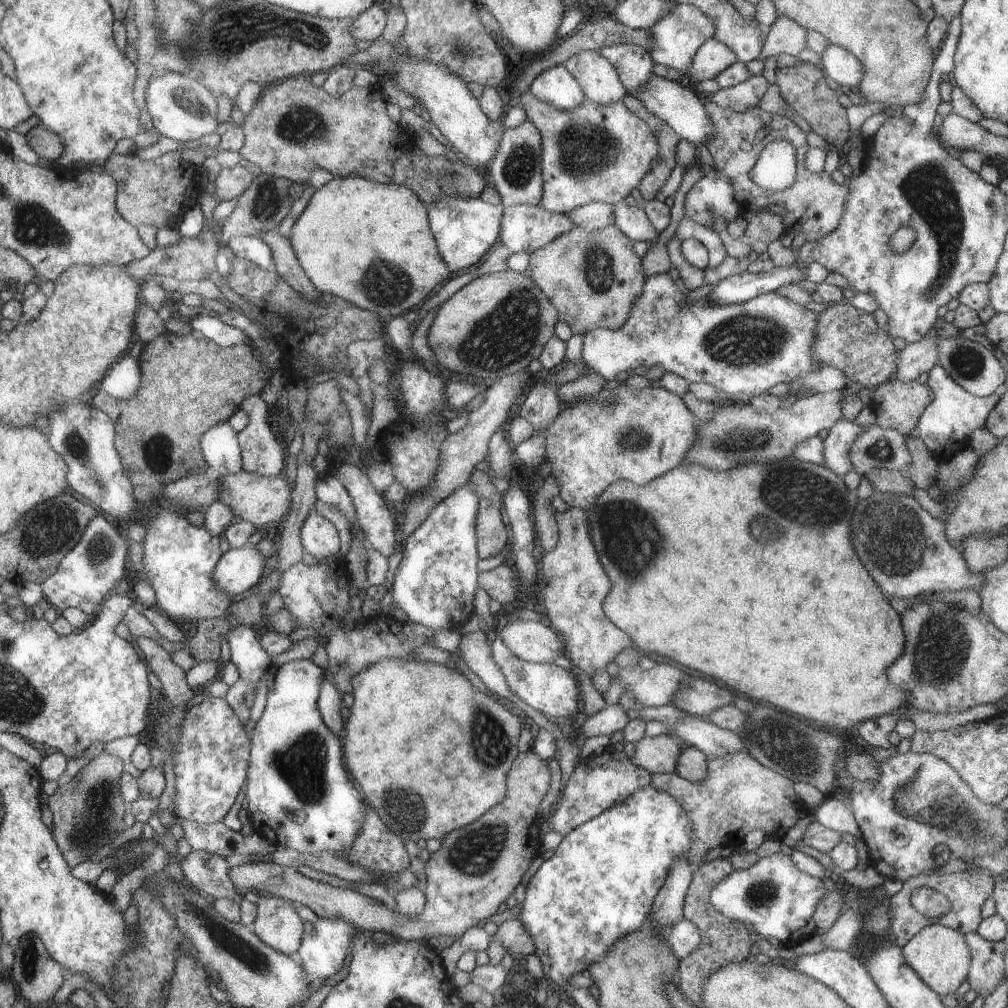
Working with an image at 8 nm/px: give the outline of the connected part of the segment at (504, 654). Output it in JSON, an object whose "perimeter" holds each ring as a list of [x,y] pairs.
{"perimeter":[[[499,635],[492,637],[493,659],[500,665],[506,675],[509,690],[521,698],[528,706],[539,710],[553,722],[572,720],[578,712],[578,684],[576,684],[577,671],[563,669],[556,664],[531,663],[517,656]]]}

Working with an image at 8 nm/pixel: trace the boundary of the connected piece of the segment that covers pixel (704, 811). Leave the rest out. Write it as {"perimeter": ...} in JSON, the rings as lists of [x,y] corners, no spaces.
{"perimeter":[[[748,752],[730,753],[723,757],[709,759],[708,774],[702,782],[693,783],[680,778],[674,773],[651,773],[651,786],[667,792],[689,814],[693,822],[693,838],[689,862],[700,864],[708,852],[722,845],[738,846],[746,833],[765,832],[775,835],[785,834],[798,820],[798,794],[794,792],[792,781],[784,775],[780,776],[775,770],[765,767],[763,763],[752,758]]]}

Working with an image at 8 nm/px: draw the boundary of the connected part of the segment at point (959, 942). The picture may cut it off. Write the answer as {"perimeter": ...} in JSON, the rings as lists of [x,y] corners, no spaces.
{"perimeter":[[[940,923],[925,926],[916,936],[901,947],[905,962],[916,974],[941,997],[955,994],[958,987],[967,980],[971,965],[971,952],[965,936],[956,929]]]}

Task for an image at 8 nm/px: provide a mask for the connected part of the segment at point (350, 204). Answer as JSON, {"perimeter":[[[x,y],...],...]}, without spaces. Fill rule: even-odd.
{"perimeter":[[[357,176],[333,177],[322,187],[315,189],[313,196],[308,201],[302,214],[295,221],[289,241],[295,250],[299,259],[300,266],[304,269],[306,276],[312,281],[312,284],[320,293],[326,293],[340,297],[342,300],[351,302],[361,309],[377,314],[382,320],[391,319],[402,316],[410,311],[414,306],[424,302],[424,298],[438,286],[442,284],[448,276],[450,276],[450,268],[443,261],[442,254],[438,249],[437,242],[434,242],[431,226],[428,226],[428,217],[426,216],[426,206],[422,204],[422,200],[418,195],[406,185],[397,185],[392,182],[390,184],[377,183]]]}

